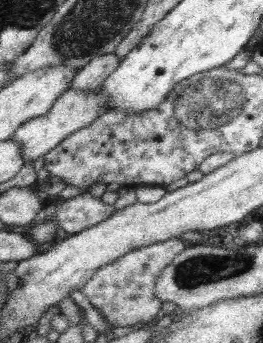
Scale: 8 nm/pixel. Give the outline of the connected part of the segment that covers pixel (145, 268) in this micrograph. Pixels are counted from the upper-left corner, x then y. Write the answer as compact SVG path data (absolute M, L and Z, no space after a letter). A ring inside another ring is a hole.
M178 237L155 244L133 249L119 257L115 262L106 264L84 284L81 292L98 310L104 320L113 327L133 326L139 322L148 323L159 316L162 303L155 296L155 283L161 271L181 251L190 245L189 240Z

